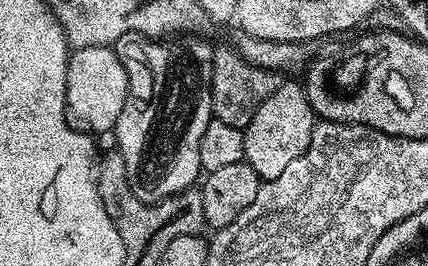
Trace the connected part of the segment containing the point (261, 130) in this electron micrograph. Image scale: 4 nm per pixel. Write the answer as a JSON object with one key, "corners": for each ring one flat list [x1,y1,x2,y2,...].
{"corners":[[295,80,280,81,277,92,253,112,253,120,243,129,245,140,245,152,243,161,257,172,260,180,270,180,281,176,297,156,301,156,309,148,309,140,313,136,313,128,317,121,317,115,307,99,307,91]]}

